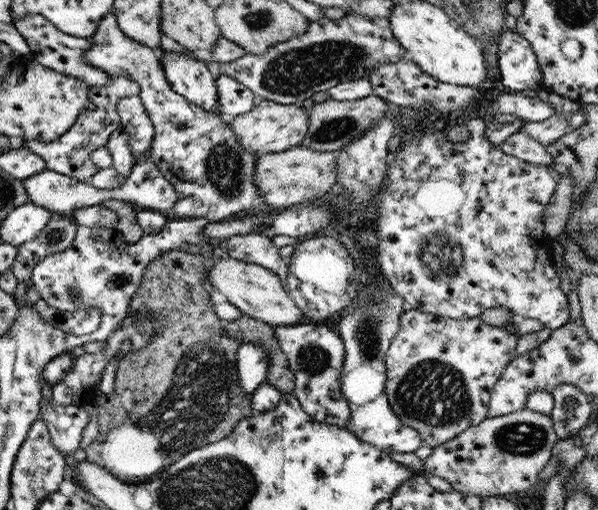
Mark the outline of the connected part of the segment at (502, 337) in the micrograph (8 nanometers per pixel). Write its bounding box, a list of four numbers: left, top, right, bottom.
[384,309,517,448]

